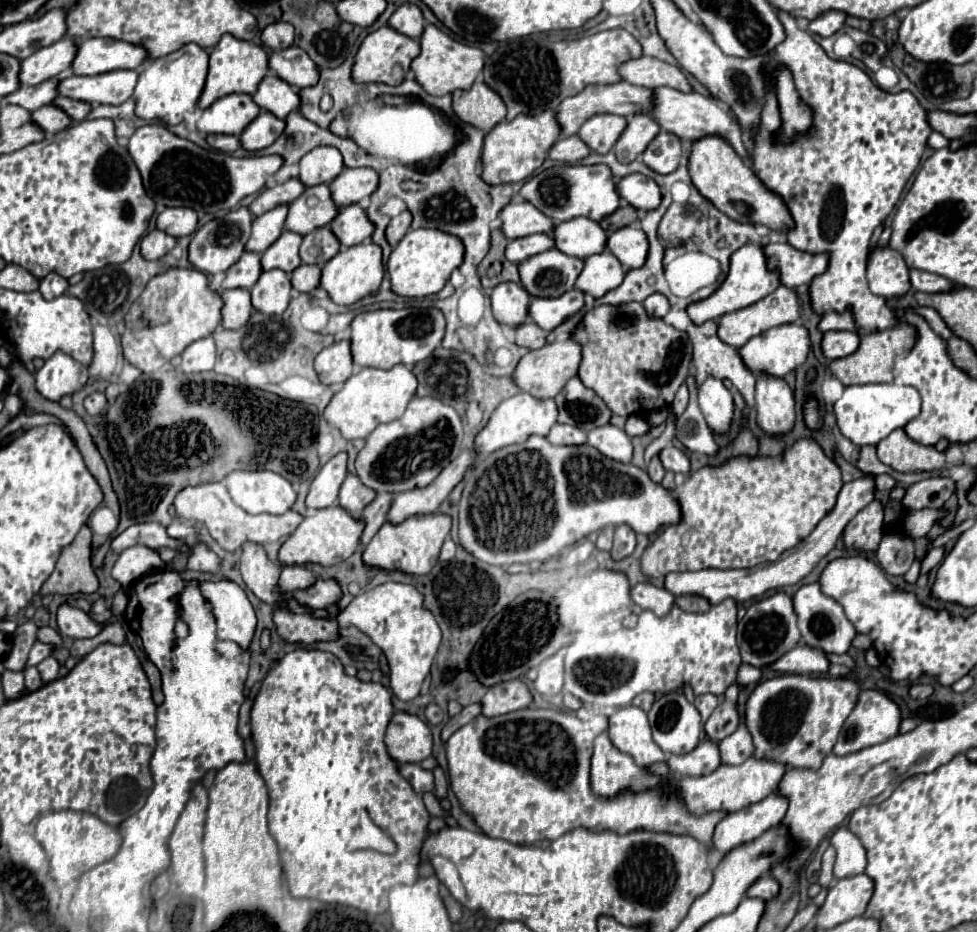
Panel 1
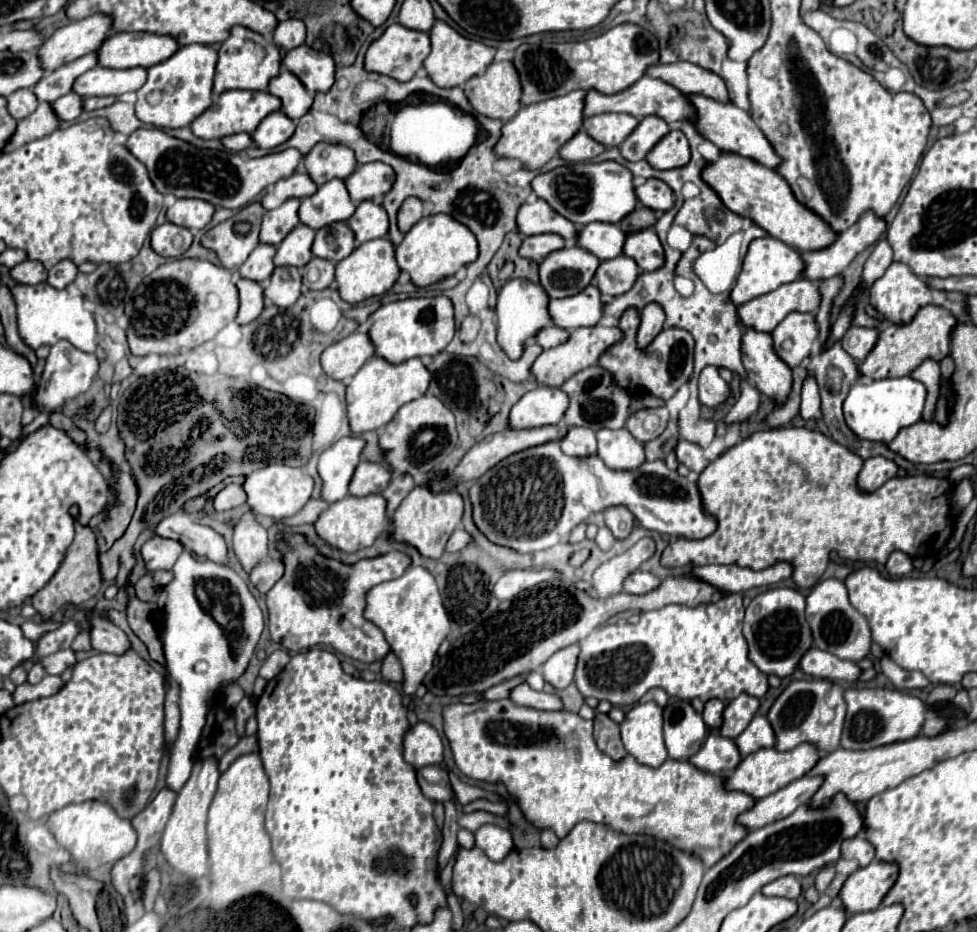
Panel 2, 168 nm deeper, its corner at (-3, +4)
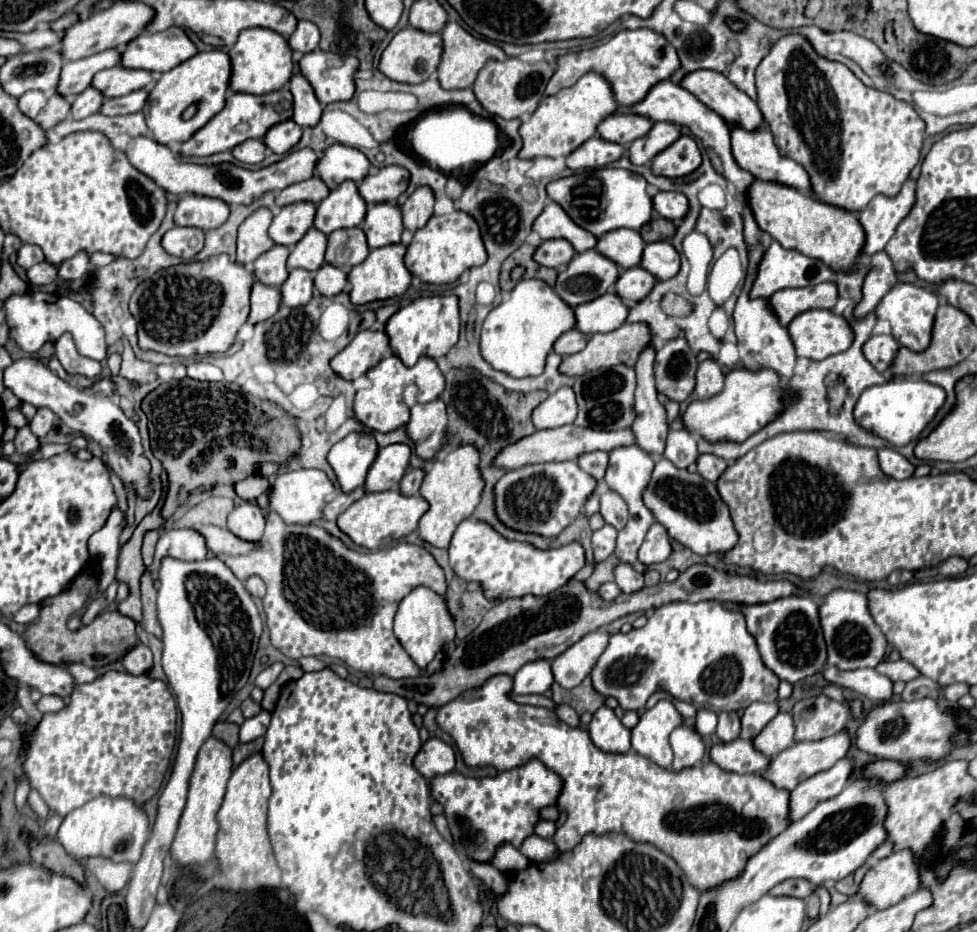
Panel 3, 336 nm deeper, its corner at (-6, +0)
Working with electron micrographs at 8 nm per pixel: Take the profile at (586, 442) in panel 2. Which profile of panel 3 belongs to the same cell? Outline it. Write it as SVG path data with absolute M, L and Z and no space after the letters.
M605 451L587 453L585 457L579 457L577 459L577 465L601 485L603 483L603 477L605 477L605 469L609 465L609 453L605 453Z

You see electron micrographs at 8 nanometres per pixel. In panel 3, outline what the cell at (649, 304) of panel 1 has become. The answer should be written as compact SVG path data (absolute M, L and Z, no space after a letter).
M647 347L635 365L635 373L637 373L635 413L637 417L631 429L633 433L637 433L637 445L643 451L651 455L661 455L665 451L669 423L667 423L663 405L657 401L653 361L655 361L655 349Z

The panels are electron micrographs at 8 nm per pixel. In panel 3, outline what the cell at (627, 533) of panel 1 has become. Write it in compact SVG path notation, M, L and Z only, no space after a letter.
M603 489L601 491L601 515L603 515L605 523L613 525L615 529L623 529L625 527L627 505L621 499L619 493L615 493L611 489Z

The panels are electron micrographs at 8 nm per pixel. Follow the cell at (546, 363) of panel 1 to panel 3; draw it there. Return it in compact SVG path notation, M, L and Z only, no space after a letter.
M625 323L623 327L611 331L611 333L595 333L591 335L589 339L589 345L581 351L581 353L575 353L573 357L563 357L563 363L561 363L561 373L569 373L571 377L579 377L579 375L585 375L587 371L593 371L593 369L601 369L601 367L613 367L613 365L629 365L629 367L635 367L639 355L647 349L647 345L651 345L651 331L649 331L649 325L645 323Z

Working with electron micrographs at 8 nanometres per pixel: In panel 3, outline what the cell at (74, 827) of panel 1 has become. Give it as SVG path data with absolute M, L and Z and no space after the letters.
M99 795L83 807L65 815L57 839L71 857L109 857L111 861L135 863L149 837L149 819L141 805L127 797Z

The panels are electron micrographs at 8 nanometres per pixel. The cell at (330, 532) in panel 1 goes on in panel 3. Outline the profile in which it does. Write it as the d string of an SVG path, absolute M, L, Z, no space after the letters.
M399 489L365 493L363 499L355 501L345 513L341 513L341 517L337 519L337 525L357 545L367 549L377 549L381 545L387 545L389 541L395 541L413 533L427 509L429 509L429 503L421 495L403 495Z

